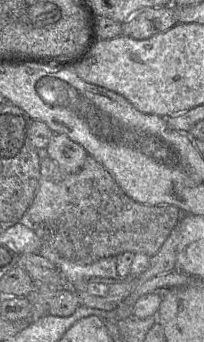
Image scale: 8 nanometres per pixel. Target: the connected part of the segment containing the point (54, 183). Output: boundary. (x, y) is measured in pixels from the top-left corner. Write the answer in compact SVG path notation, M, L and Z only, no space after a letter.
M92 156L77 173L67 173L50 157L40 161L36 196L25 214L25 222L43 235L62 257L80 264L124 252L156 255L177 225L182 212L173 205L144 205L130 198L110 172Z

